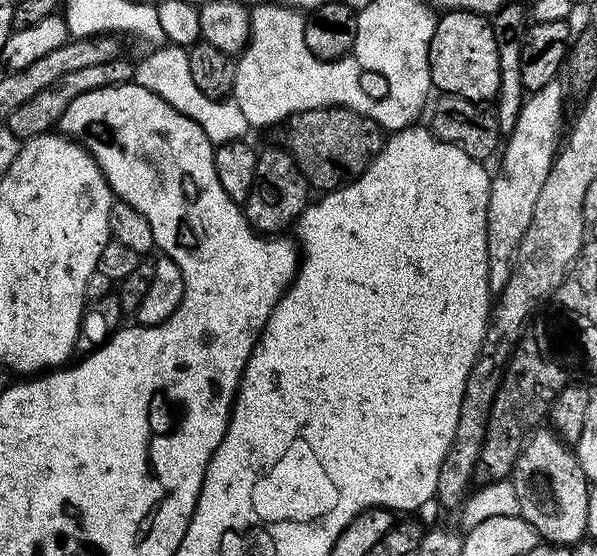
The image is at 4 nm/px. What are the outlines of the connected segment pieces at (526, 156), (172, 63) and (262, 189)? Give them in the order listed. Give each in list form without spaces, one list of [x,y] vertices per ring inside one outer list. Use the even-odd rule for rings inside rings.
[[[559,79],[551,80],[542,90],[531,93],[523,101],[514,130],[506,136],[503,145],[504,161],[500,164],[500,173],[493,175],[488,190],[488,258],[489,261],[496,260],[511,261],[515,257],[517,248],[520,247],[522,238],[534,218],[534,202],[538,202],[538,194],[542,194],[542,182],[546,182],[546,174],[550,174],[552,161],[556,159],[558,145],[562,140],[560,127],[564,124],[564,92],[565,85]]]
[[[161,46],[153,47],[149,56],[141,58],[135,65],[135,83],[158,94],[163,100],[171,100],[180,103],[179,110],[182,114],[190,117],[195,124],[202,126],[208,140],[213,145],[227,144],[229,141],[239,141],[244,136],[244,131],[249,131],[250,125],[246,114],[231,99],[215,100],[207,97],[198,90],[190,72],[189,49],[184,46]],[[182,102],[200,102],[201,108],[192,108]],[[219,107],[219,108],[217,108]]]
[[[279,147],[268,148],[259,153],[256,158],[256,176],[258,183],[248,196],[242,211],[248,217],[248,223],[261,234],[280,234],[299,221],[305,208],[310,203],[310,185],[305,180],[300,168],[292,161],[287,151]]]

